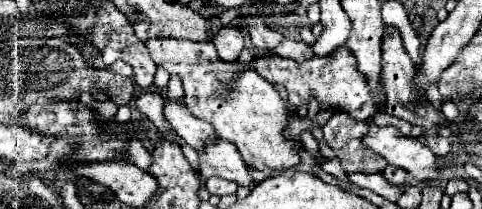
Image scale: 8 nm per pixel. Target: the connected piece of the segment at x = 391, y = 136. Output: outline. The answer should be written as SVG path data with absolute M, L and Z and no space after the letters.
M368 121L368 133L360 141L364 147L384 157L390 165L410 171L418 181L438 179L434 153L418 139L404 137L398 127L380 127Z

